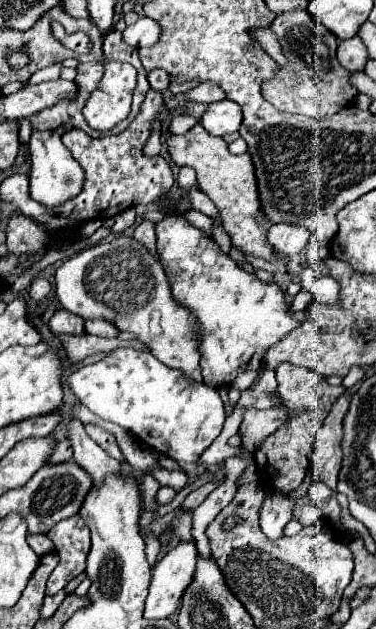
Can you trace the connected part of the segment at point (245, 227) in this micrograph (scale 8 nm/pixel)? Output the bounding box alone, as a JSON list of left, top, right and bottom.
[167,123,287,263]

